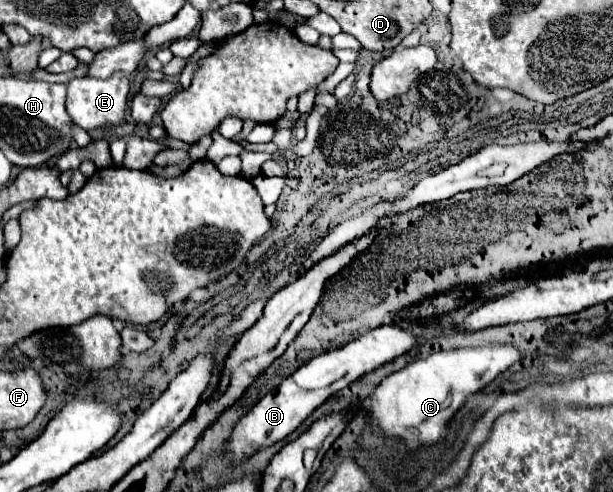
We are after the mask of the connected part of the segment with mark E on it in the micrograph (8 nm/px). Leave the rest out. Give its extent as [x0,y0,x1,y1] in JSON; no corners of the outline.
[66,73,130,131]

